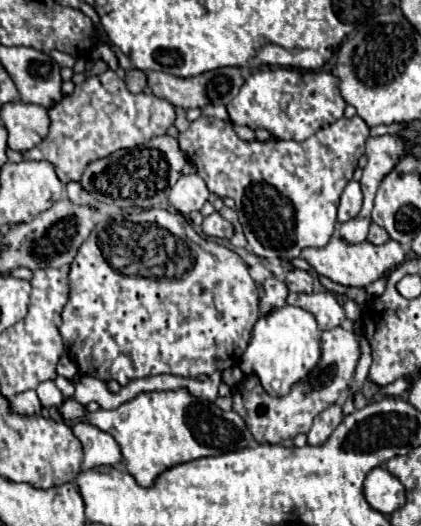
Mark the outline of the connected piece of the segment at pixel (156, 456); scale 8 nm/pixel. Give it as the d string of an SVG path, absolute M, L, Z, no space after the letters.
M184 387L176 391L140 393L132 401L120 405L118 409L100 409L96 413L90 413L84 405L70 397L62 401L58 413L64 421L76 423L78 419L82 419L110 433L122 449L128 473L142 487L152 487L156 479L170 467L200 457L216 457L232 451L242 451L256 443L250 435L250 429L246 427L246 421L236 411L222 411L214 401L200 399Z

